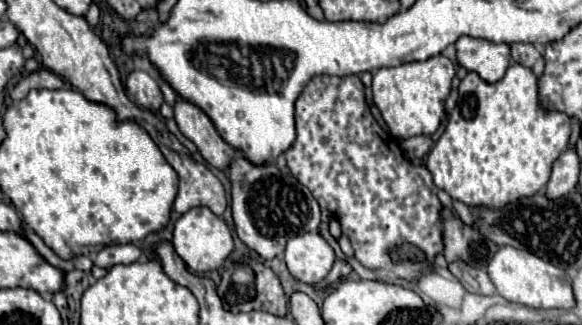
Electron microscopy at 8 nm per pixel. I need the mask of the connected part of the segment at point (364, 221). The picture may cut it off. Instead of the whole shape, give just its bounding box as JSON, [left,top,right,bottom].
[286,75,444,281]

